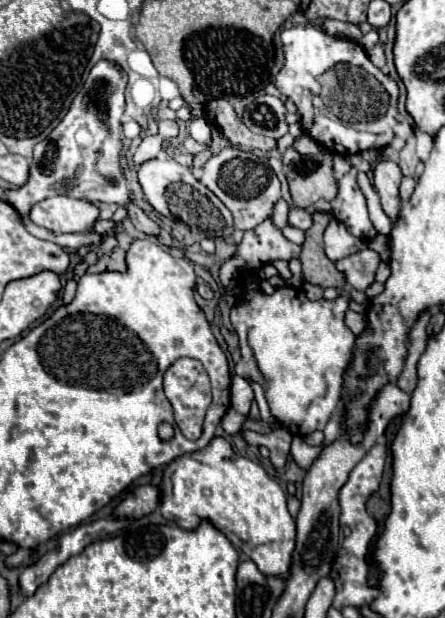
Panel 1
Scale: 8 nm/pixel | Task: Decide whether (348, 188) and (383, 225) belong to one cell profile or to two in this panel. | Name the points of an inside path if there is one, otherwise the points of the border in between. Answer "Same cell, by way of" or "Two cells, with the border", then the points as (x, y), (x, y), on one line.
Two cells, with the border (357, 170), (356, 175), (359, 188), (367, 199), (369, 216), (378, 233)

